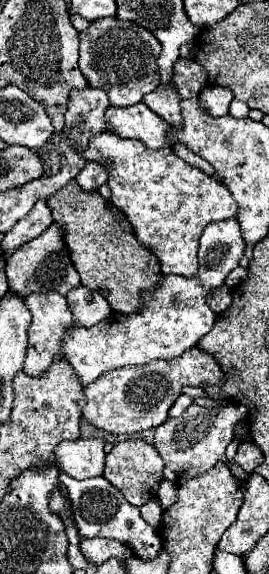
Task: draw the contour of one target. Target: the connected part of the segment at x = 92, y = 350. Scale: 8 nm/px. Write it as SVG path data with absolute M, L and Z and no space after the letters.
M232 218L222 222L210 222L200 238L198 252L200 274L196 278L164 276L158 290L142 292L144 308L138 314L122 316L112 312L94 328L76 328L72 332L66 332L68 324L72 322L66 298L56 292L30 294L25 302L28 302L34 318L28 328L28 352L24 360L24 372L28 376L40 376L50 368L52 358L62 352L86 386L108 370L132 364L148 364L156 358L170 360L196 346L198 340L212 330L216 318L216 314L206 304L206 296L210 294L210 290L224 284L226 276L240 264L246 252L240 224Z

